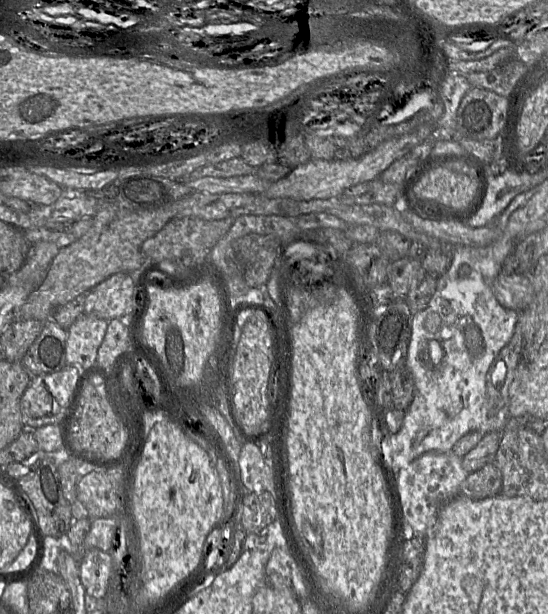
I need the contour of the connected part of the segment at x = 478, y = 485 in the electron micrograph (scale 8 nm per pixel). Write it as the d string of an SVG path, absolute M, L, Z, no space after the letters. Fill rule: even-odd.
M494 463L468 474L460 494L472 500L483 500L501 494L502 475Z

